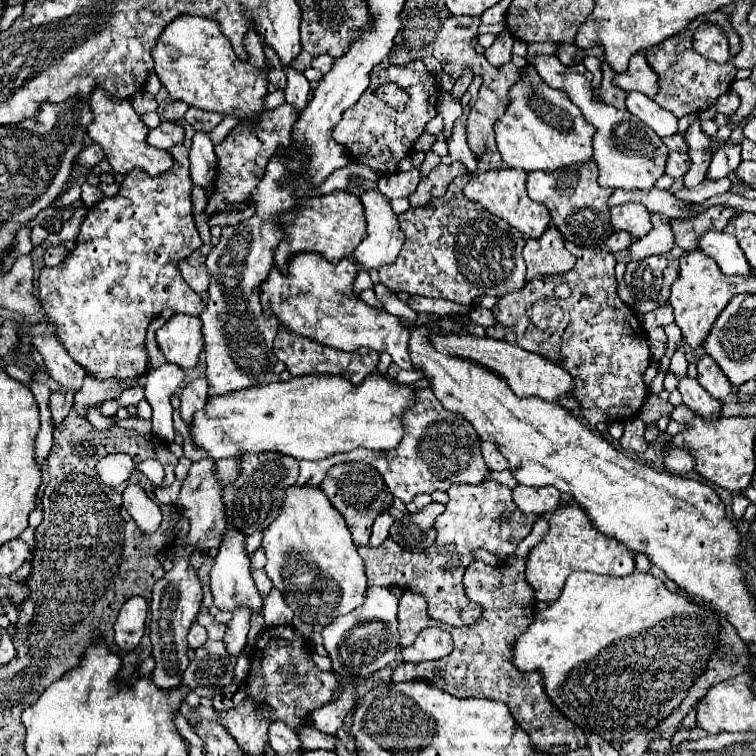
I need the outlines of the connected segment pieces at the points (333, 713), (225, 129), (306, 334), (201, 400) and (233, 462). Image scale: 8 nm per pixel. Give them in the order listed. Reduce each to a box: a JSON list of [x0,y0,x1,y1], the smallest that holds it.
[[310,684,356,736],[210,118,238,144],[260,254,414,370],[180,378,208,426],[214,458,240,486]]

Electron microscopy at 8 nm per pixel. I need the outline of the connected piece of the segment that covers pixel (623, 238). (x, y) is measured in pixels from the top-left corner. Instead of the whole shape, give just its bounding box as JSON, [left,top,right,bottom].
[606,232,632,252]

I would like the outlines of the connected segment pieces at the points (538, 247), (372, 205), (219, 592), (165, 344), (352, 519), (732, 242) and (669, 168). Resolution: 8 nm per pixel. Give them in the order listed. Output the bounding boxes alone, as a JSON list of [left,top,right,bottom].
[[524,226,576,282],[354,190,404,272],[210,526,262,614],[156,314,204,368],[320,462,392,546],[698,230,752,276],[666,152,690,178]]

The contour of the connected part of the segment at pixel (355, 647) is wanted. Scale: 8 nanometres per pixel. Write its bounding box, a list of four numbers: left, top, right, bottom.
[322,588,398,682]

